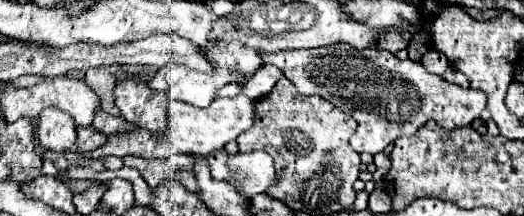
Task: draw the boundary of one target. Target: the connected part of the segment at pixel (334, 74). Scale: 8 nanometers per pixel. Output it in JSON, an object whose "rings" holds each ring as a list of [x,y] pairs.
{"rings":[[[332,44],[324,48],[312,50],[284,50],[278,54],[264,54],[266,64],[278,66],[284,76],[304,94],[320,94],[326,100],[340,104],[356,122],[358,130],[350,140],[350,146],[356,152],[382,152],[390,142],[398,136],[410,136],[416,132],[416,114],[422,114],[426,120],[436,120],[444,130],[454,130],[460,126],[470,126],[474,120],[480,118],[481,112],[486,107],[486,94],[474,88],[462,88],[456,84],[446,82],[444,78],[426,72],[420,62],[414,60],[398,60],[392,52],[380,50],[370,46],[368,50],[356,50],[348,44]]]}

